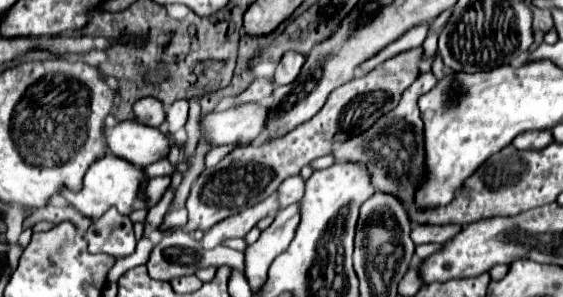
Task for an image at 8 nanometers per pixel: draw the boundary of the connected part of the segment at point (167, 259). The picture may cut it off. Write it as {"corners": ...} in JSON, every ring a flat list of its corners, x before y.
{"corners":[[176,231,168,237,164,237,152,251,150,255,150,261,148,261,148,271,150,271,150,277,154,277,156,281,172,281,176,277,186,277,186,275,194,275,196,269,200,267,222,267,222,265,228,265,228,267,234,267,238,271,244,269,244,255,240,251,234,251,234,249,228,249,228,247,214,247,214,249,204,249,200,241,196,241,190,233,186,231]]}

